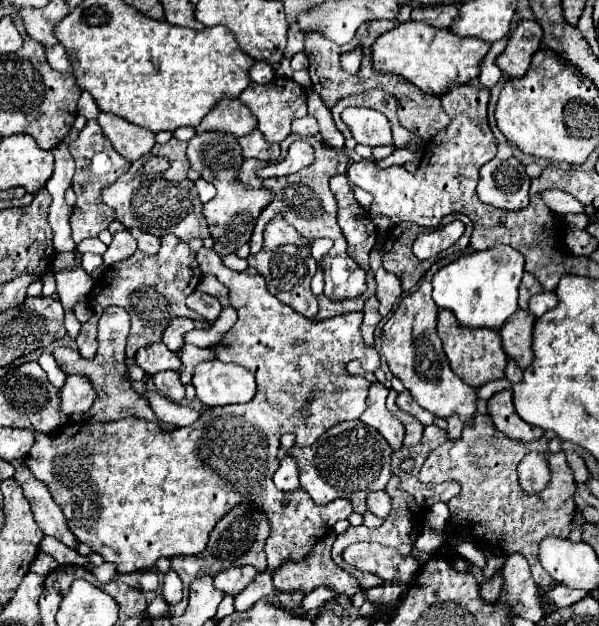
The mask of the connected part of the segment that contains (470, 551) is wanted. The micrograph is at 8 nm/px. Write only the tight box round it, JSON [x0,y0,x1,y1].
[457,539,487,571]

